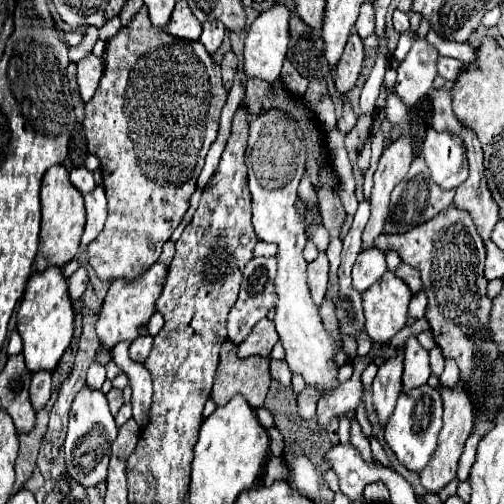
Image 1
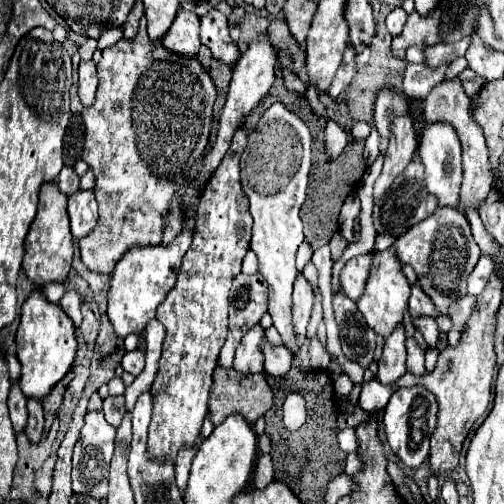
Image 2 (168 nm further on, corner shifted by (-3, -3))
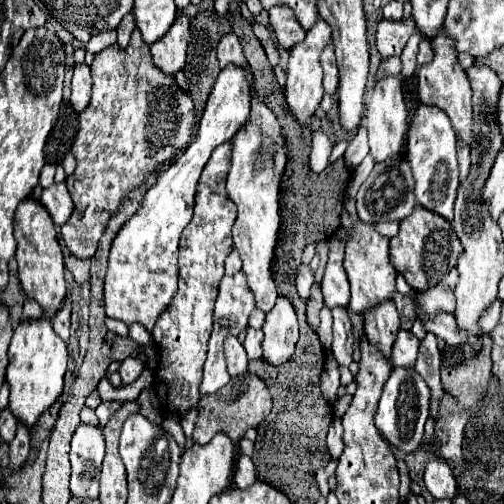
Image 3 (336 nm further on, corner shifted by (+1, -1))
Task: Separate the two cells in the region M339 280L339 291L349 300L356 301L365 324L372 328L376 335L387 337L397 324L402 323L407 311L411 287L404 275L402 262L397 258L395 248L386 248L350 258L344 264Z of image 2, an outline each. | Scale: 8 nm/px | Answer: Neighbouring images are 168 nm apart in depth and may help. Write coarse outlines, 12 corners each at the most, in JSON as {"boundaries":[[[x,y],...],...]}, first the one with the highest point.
{"boundaries":[[[395,248],[373,251],[356,306],[376,335],[402,323],[410,283]],[[373,252],[350,258],[340,272],[340,292],[358,301]]]}

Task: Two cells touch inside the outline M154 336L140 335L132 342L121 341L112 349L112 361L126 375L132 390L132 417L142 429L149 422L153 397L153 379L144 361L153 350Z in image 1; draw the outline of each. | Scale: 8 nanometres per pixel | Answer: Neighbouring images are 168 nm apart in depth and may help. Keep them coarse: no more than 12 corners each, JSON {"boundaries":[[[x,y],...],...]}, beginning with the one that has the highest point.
{"boundaries":[[[154,336],[130,342],[129,357],[144,362],[153,350]],[[129,341],[112,349],[112,361],[132,390],[132,417],[149,422],[153,379],[144,362],[129,357]]]}

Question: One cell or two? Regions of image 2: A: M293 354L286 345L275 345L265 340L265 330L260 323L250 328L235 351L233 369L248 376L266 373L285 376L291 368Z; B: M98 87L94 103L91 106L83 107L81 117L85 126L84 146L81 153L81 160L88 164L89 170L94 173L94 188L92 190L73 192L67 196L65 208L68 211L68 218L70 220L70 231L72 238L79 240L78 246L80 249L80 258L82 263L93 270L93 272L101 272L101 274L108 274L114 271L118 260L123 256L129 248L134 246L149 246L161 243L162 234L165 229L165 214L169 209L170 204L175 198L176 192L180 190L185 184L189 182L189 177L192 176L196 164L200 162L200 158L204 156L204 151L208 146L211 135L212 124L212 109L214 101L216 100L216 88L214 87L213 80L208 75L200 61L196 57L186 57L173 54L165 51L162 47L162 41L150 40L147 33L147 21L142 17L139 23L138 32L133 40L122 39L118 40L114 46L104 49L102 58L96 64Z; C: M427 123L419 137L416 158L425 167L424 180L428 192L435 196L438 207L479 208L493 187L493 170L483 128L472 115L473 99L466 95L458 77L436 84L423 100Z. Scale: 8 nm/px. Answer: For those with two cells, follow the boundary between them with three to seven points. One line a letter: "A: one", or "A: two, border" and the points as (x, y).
A: two, border (264, 339), (259, 344), (260, 353), (263, 356), (264, 370)
B: two, border (91, 190), (96, 203), (96, 223), (86, 235), (78, 239)
C: two, border (427, 123), (446, 121), (452, 126), (460, 142), (462, 181), (457, 207)

